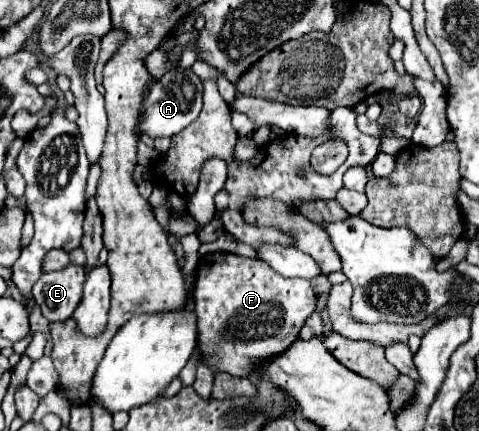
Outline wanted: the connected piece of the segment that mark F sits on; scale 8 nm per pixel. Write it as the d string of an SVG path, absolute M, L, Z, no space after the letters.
M211 253L199 257L195 283L195 313L199 319L199 349L211 371L223 371L235 377L259 375L265 361L281 355L299 339L299 331L317 307L317 295L305 279L287 279L277 275L267 263L247 259L235 253Z

